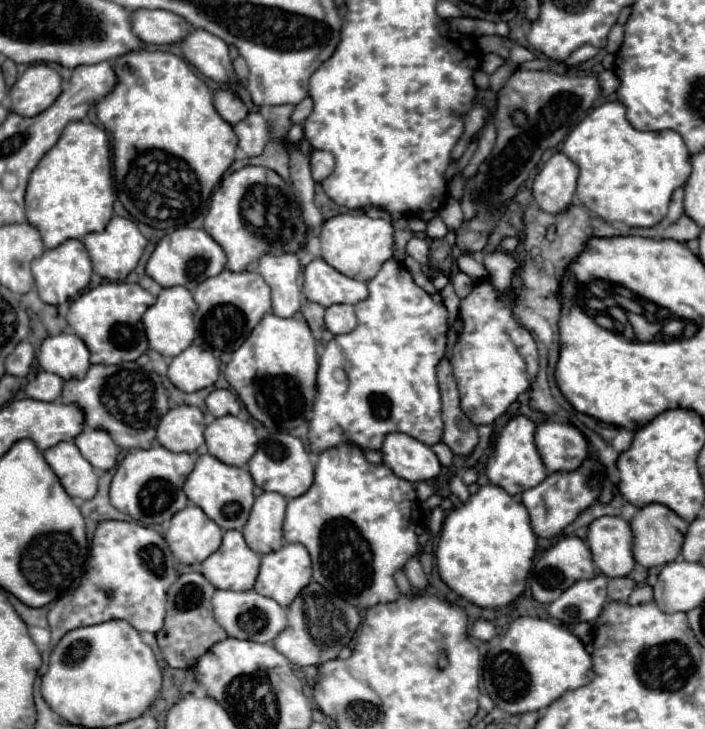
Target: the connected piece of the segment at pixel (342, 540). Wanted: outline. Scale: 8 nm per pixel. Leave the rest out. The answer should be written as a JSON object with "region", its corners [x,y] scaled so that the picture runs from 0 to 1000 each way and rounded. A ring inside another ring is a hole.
{"region":[[[482,610],[454,621],[443,668],[428,682],[409,690],[403,737],[409,745],[426,745],[437,753],[448,800],[460,808],[471,808],[508,838],[519,838],[536,827],[556,827],[567,819],[559,786],[573,781],[573,775],[596,756],[587,728],[587,720],[593,717],[590,701],[593,684],[579,660],[562,654],[548,638],[522,635],[508,610]]]}

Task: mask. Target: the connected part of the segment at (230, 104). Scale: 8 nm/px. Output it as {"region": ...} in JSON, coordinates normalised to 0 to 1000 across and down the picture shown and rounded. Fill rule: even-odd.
{"region":[[[323,122],[309,125],[309,128],[304,130],[304,139],[306,139],[304,144],[306,144],[309,155],[312,155],[315,163],[323,166],[326,171],[340,169],[340,166],[352,158],[352,150],[346,147],[346,141],[343,141],[329,125],[323,125]]]}

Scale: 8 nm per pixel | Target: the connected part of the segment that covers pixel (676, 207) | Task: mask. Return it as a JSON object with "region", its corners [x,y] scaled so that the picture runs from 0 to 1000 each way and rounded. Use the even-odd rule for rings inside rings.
{"region":[[[959,259],[953,265],[953,276],[950,276],[950,284],[948,284],[948,295],[945,295],[945,303],[948,306],[959,306],[967,295],[970,295],[970,281],[967,281],[967,270],[970,270],[970,259]]]}

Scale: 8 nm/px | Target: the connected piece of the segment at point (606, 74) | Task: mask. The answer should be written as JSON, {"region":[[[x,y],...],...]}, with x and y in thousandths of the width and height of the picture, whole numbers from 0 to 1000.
{"region":[[[854,97],[854,100],[848,103],[848,108],[851,108],[851,117],[854,117],[854,122],[857,122],[854,130],[865,130],[865,128],[871,128],[871,125],[877,122],[877,117],[879,117],[877,106],[871,103],[871,97]]]}

